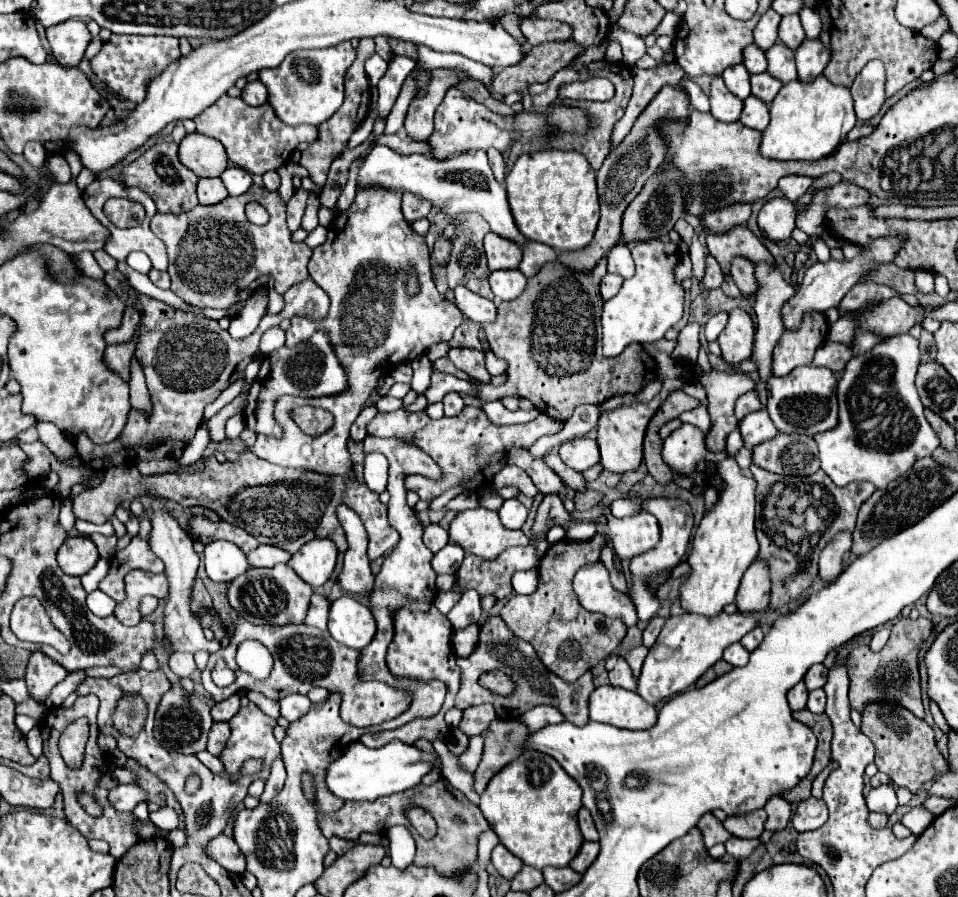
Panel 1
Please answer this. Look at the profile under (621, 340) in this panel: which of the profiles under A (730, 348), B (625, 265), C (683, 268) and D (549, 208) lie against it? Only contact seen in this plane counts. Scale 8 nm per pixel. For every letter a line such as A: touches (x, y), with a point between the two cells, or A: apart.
A: apart
B: touches (633, 262)
C: touches (675, 270)
D: apart

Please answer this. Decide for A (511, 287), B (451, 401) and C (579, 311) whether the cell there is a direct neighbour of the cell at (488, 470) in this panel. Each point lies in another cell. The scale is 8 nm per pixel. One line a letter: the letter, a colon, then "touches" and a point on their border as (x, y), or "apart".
A: apart
B: touches (455, 415)
C: touches (552, 416)

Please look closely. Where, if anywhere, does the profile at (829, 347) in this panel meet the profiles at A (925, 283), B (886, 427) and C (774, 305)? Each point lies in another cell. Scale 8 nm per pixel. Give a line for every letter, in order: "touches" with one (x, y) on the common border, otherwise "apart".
A: apart
B: touches (845, 365)
C: apart

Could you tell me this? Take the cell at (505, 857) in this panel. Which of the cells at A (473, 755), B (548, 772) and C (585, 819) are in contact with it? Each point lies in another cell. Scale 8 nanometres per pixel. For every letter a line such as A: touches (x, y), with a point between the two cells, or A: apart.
A: apart
B: touches (512, 853)
C: apart

